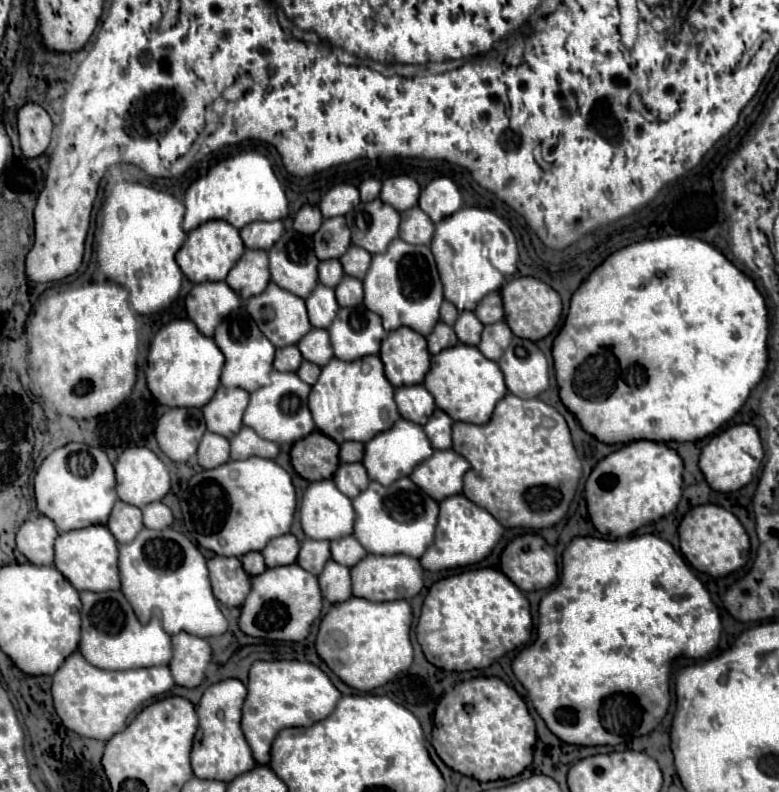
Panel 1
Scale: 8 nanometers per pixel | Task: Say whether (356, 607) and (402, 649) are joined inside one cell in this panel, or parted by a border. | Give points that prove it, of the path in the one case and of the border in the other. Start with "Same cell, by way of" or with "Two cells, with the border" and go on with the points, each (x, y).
Same cell, by way of (395, 620)

